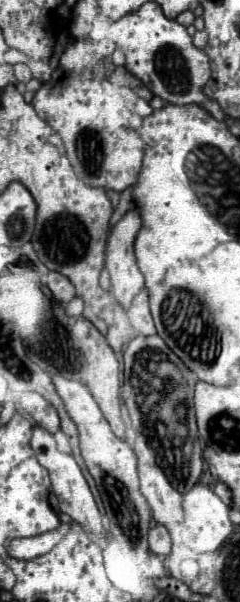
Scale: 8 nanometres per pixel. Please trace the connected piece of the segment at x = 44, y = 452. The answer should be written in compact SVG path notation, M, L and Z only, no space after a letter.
M32 426L32 440L30 440L30 446L38 458L38 462L48 470L50 474L50 482L52 482L52 490L54 494L58 496L58 502L60 502L60 510L64 514L68 514L72 520L76 520L78 524L84 526L86 532L94 534L94 536L102 536L104 534L104 528L102 528L102 520L100 520L100 512L96 508L96 502L94 502L94 496L80 472L80 466L76 464L76 460L70 456L70 454L60 454L58 448L56 448L56 440L50 432L46 432L42 426Z

